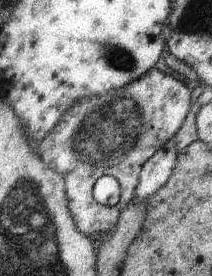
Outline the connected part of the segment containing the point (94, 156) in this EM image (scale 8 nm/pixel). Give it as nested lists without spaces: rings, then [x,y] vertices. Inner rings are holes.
[[[155,67],[136,80],[132,80],[123,87],[110,89],[101,95],[90,95],[74,101],[52,130],[37,146],[37,155],[47,167],[59,172],[65,182],[65,193],[68,210],[77,229],[87,237],[96,232],[110,232],[115,228],[119,219],[119,212],[135,198],[135,188],[139,181],[144,163],[167,140],[172,139],[178,129],[184,124],[184,119],[190,110],[191,90],[180,80],[159,71]],[[112,175],[120,186],[120,200],[113,207],[100,205],[92,197],[94,183],[101,176]]]

